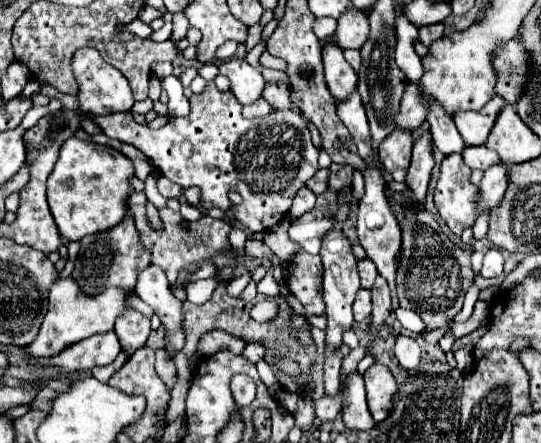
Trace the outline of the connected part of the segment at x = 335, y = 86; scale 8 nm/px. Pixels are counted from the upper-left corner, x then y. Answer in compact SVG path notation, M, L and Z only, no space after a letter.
M322 40L322 60L324 60L324 74L326 74L326 84L336 100L348 98L354 88L356 88L356 72L352 66L346 62L342 50L328 42Z

